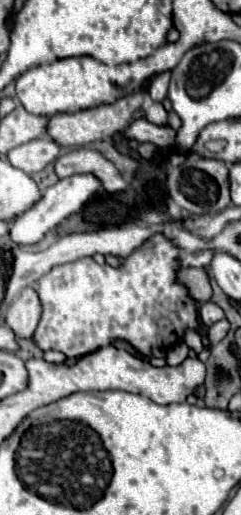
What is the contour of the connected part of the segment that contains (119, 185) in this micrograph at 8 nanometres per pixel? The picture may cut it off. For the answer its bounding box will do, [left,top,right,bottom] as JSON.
[55,149,127,193]

